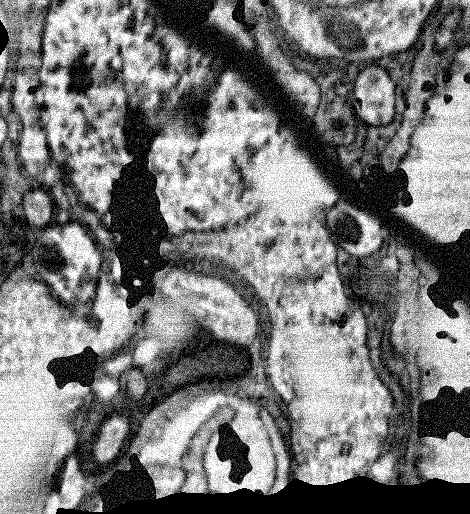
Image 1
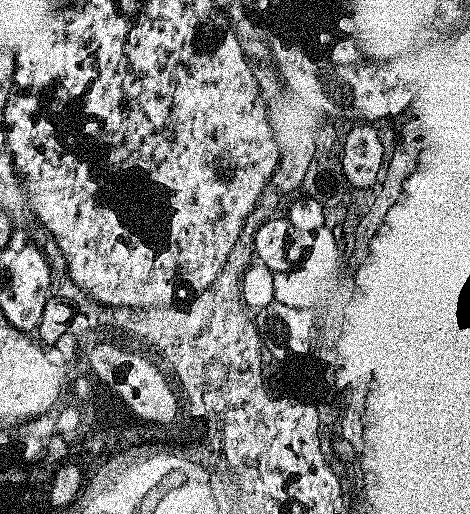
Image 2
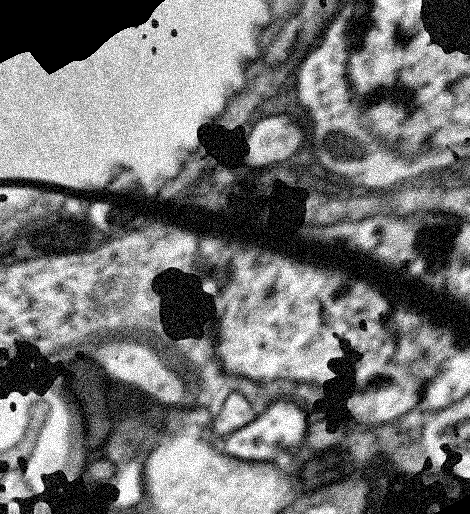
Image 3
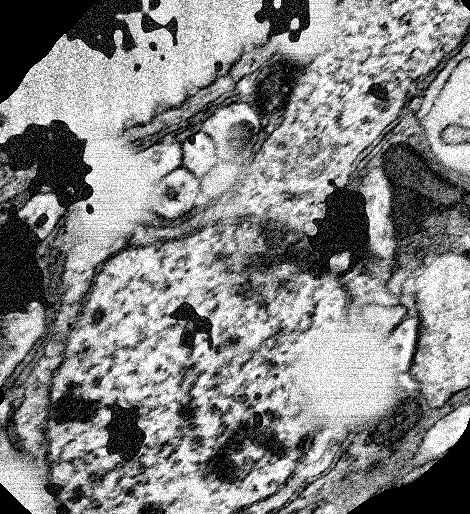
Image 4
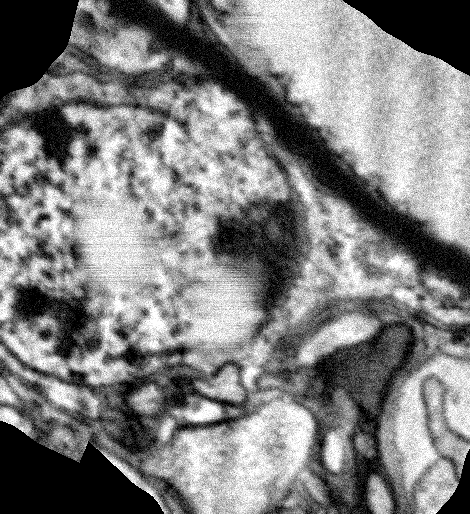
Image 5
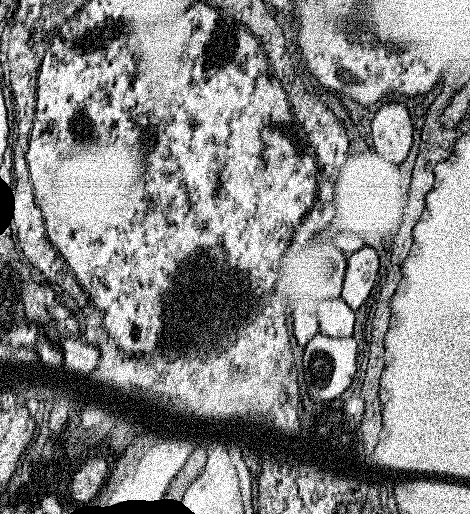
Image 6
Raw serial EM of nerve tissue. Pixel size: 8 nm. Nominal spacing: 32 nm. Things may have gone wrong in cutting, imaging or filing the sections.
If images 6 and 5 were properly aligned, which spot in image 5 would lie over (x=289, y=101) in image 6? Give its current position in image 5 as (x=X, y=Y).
(x=145, y=106)

